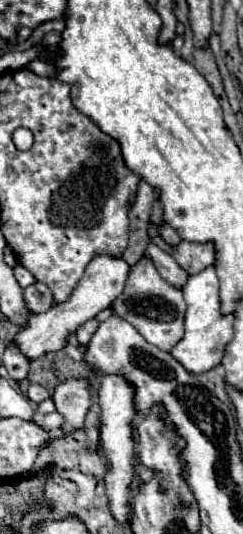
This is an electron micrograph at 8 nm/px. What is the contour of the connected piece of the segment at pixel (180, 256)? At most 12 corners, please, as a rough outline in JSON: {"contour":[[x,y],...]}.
{"contour":[[150,222],[148,236],[188,276],[214,264],[212,244],[164,242]]}

